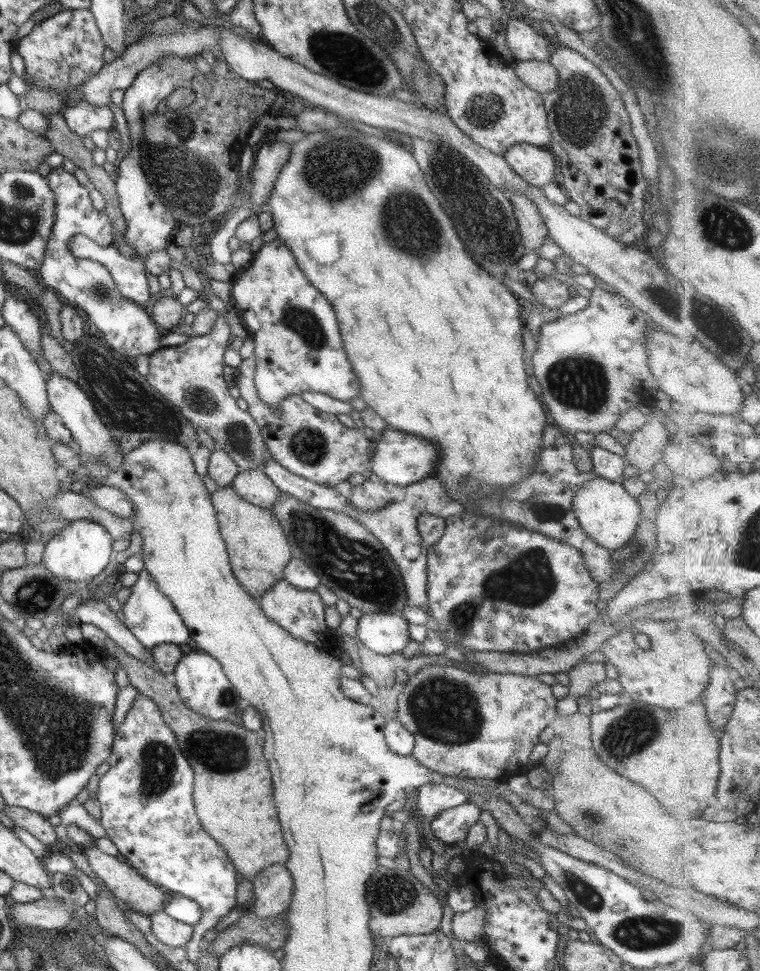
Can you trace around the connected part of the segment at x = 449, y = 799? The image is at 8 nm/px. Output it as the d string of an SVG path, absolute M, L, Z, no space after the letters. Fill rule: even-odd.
M425 783L417 787L416 808L419 820L430 822L440 812L467 801L468 794L465 791L443 783Z

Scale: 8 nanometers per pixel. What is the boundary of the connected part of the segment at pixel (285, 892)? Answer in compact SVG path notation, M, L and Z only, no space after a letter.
M272 864L258 872L251 886L253 895L247 909L257 918L276 917L288 907L293 882L283 864Z

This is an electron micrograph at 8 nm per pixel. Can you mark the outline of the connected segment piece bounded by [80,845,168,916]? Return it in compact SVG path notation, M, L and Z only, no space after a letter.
M94 845L82 847L80 851L86 858L90 870L101 878L107 890L115 898L121 899L121 902L124 902L128 908L147 916L153 912L163 910L164 905L167 903L168 894L165 890L151 884L146 878L143 878L127 862L117 861L114 856L99 851Z

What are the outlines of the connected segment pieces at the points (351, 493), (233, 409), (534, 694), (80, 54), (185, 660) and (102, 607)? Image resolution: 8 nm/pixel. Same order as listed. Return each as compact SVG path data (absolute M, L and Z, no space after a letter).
M372 477L353 487L353 489L339 488L346 494L348 501L356 508L362 511L374 511L385 506L389 501L389 486Z
M226 312L226 315L217 313L216 321L208 333L195 336L192 335L187 342L180 345L170 347L159 347L148 355L148 372L144 376L145 380L152 386L161 396L182 414L185 419L191 423L195 430L203 430L213 439L214 446L231 457L231 460L238 466L238 470L246 471L257 469L262 472L262 464L269 457L260 428L253 420L253 417L246 411L240 410L236 406L236 399L232 398L227 391L227 386L223 381L223 366L222 359L225 349L230 345L232 334L230 333L232 317L234 313Z
M427 664L409 677L403 691L397 695L395 719L413 735L414 748L410 757L421 766L448 777L500 780L501 776L515 776L519 765L528 763L533 746L539 743L537 735L554 722L557 700L550 687L535 677L470 670L461 664L452 667Z
M61 9L47 19L33 25L30 33L16 41L14 52L21 56L24 69L33 80L33 87L38 89L59 89L66 94L68 100L62 104L65 107L73 106L75 101L82 97L75 97L76 86L90 76L93 76L103 65L103 50L105 46L100 37L99 29L94 21L94 16L89 9Z
M198 650L182 655L172 674L179 698L191 712L207 719L223 720L232 719L234 714L240 710L242 705L240 696L227 681L219 663L206 653Z
M90 600L81 602L75 608L74 614L82 624L93 624L103 631L118 648L127 655L142 661L147 667L154 667L149 650L141 648L141 645L131 635L131 632L117 620L115 614L109 610L105 602Z

